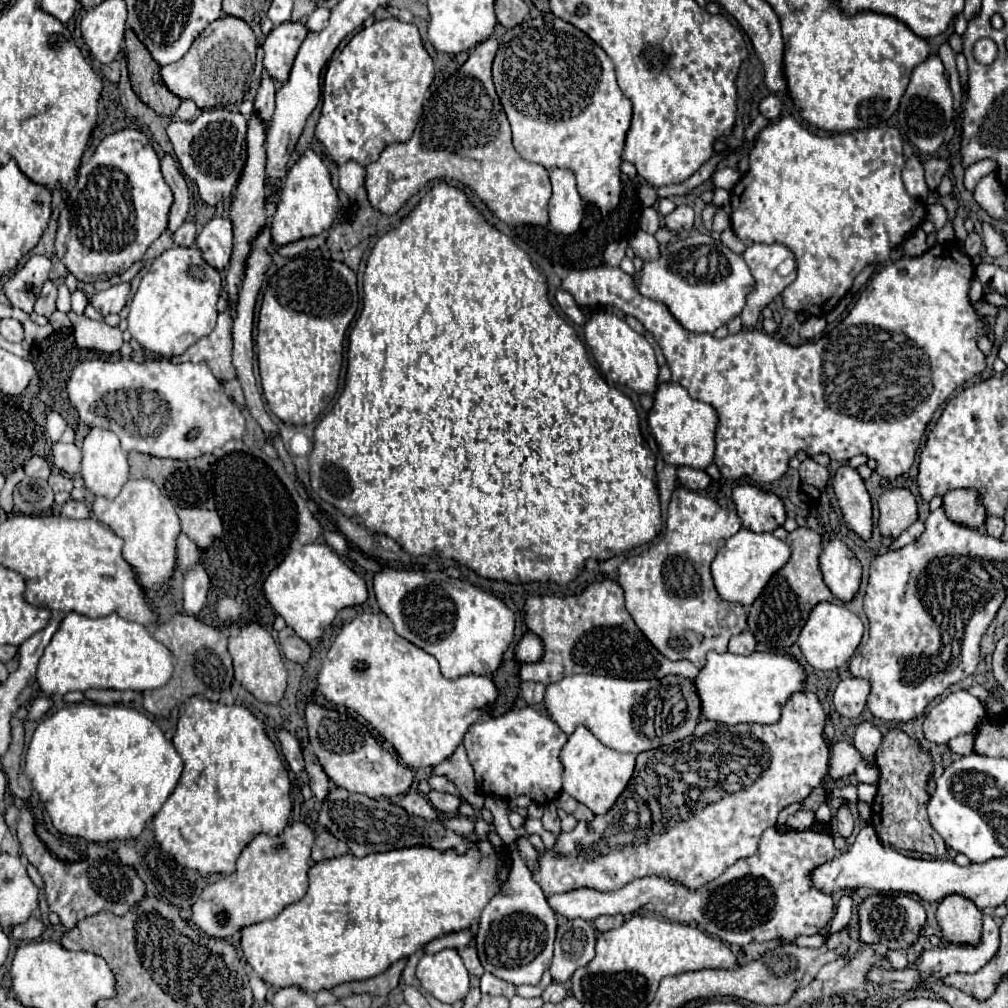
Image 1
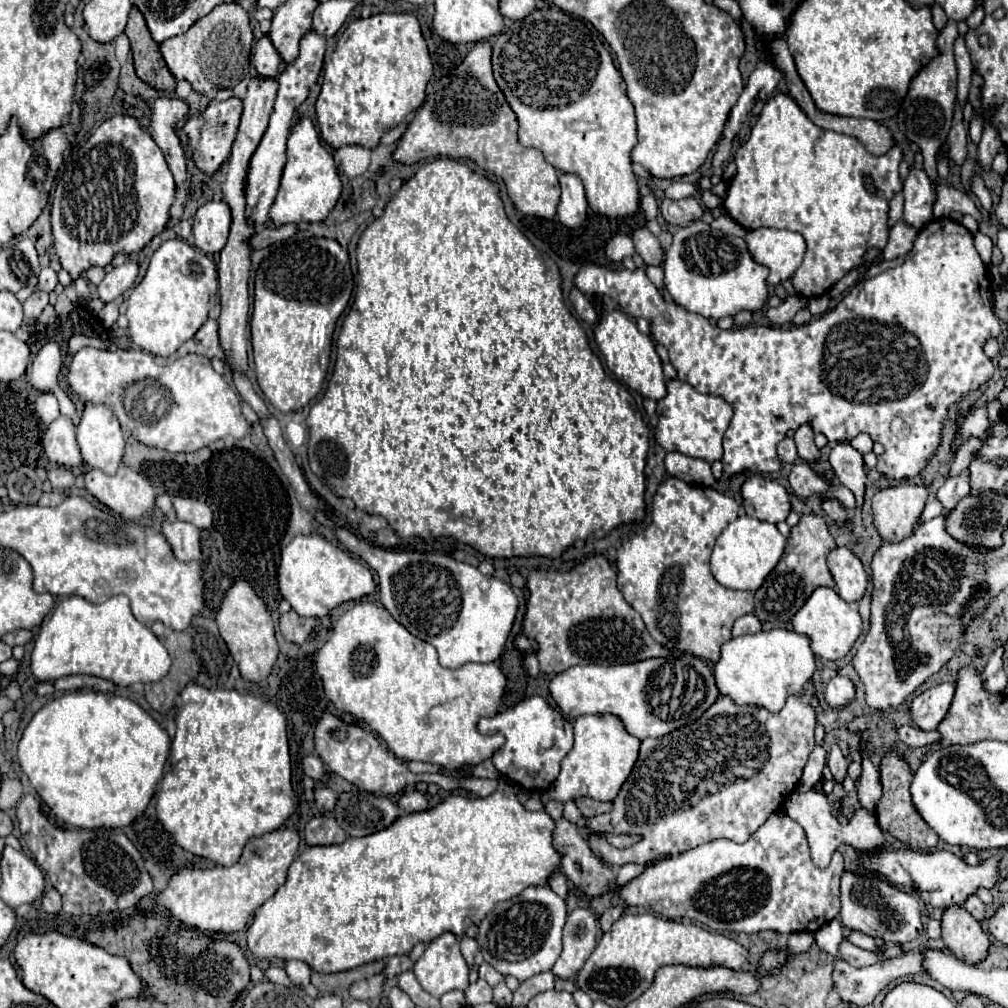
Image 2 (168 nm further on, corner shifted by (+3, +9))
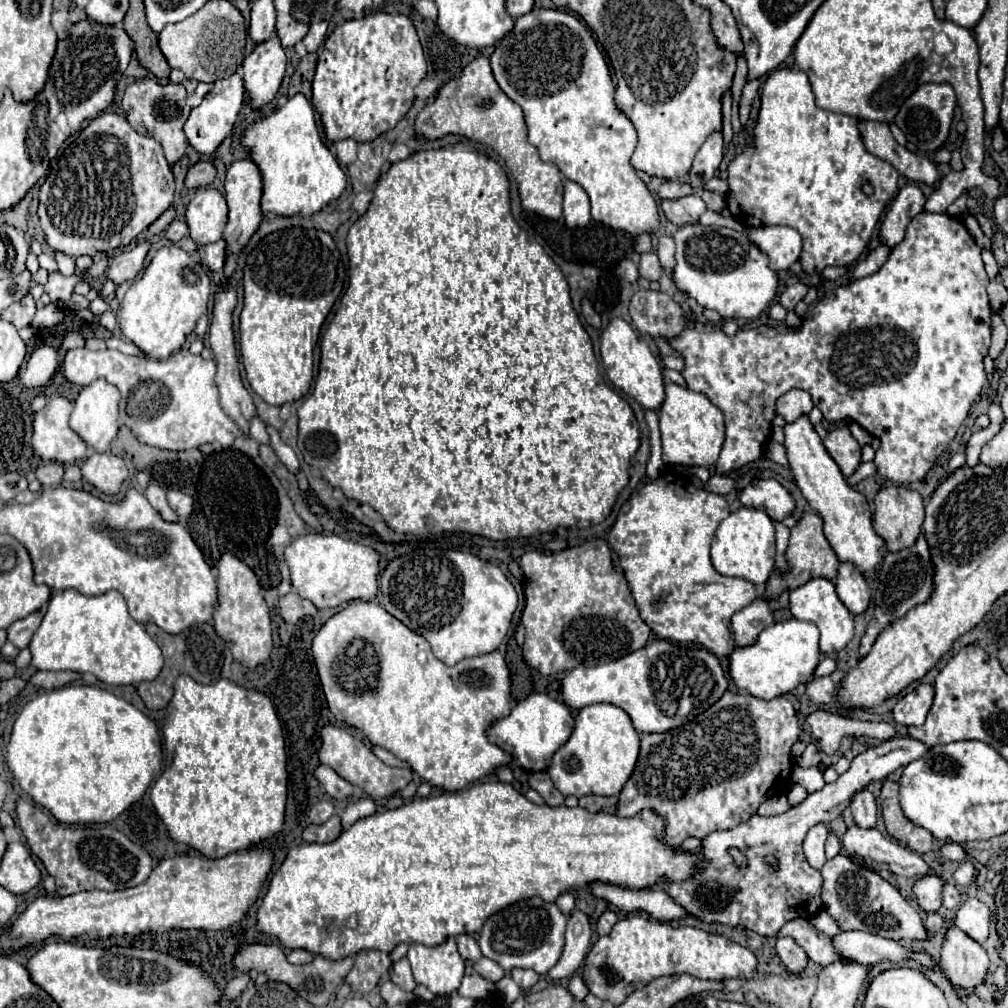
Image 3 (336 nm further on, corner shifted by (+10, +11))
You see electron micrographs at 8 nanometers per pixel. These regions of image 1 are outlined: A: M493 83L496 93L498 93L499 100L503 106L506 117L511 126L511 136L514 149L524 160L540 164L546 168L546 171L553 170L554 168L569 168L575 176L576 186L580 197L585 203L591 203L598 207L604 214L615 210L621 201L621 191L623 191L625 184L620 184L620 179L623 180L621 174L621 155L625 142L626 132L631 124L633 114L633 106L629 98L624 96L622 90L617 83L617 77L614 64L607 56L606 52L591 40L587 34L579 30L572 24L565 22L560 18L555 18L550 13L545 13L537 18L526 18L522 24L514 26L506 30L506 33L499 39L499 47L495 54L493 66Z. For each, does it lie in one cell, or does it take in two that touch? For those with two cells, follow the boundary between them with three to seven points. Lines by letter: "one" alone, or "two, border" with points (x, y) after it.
A: one

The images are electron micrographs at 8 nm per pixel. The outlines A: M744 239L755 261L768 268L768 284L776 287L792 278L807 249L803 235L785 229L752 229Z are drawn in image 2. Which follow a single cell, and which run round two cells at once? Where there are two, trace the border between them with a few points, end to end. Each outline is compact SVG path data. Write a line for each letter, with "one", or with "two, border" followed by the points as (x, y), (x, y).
A: one

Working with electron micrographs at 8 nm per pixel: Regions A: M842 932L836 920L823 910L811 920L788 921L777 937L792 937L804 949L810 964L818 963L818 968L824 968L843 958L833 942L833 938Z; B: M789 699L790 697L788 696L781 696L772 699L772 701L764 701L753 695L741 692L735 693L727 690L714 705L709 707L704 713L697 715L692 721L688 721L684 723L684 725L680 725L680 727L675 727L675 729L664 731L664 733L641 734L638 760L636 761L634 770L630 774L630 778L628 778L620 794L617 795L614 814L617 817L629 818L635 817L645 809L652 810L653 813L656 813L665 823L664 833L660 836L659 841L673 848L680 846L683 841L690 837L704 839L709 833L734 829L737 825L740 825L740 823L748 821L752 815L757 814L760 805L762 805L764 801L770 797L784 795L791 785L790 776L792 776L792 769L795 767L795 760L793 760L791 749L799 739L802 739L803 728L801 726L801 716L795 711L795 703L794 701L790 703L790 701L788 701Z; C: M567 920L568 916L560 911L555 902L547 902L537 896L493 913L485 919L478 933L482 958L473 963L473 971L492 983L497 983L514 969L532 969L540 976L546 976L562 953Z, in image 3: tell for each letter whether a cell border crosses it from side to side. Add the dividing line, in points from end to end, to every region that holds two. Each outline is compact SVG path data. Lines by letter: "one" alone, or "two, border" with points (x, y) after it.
A: two, border (811, 920), (819, 930), (832, 938)
B: one
C: two, border (482, 956), (491, 958), (506, 974)

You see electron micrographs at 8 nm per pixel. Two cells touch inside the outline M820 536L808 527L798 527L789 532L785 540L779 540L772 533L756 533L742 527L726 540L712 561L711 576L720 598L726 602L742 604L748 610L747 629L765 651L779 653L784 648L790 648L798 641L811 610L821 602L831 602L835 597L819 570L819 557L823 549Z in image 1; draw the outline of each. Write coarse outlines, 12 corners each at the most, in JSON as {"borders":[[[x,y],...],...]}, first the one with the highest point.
{"borders":[[[742,527],[712,561],[722,600],[748,610],[791,549]],[[789,532],[790,559],[749,606],[765,651],[798,641],[811,610],[835,597],[820,536]]]}

